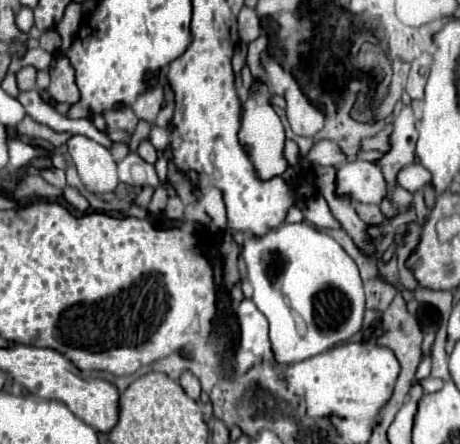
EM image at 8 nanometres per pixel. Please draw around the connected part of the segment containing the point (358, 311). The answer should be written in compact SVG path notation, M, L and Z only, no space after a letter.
M284 222L262 238L248 236L242 244L242 258L248 268L248 280L254 288L252 300L270 324L270 342L280 364L294 364L312 358L360 332L364 318L364 288L358 268L342 246L326 232L316 230L308 222Z

